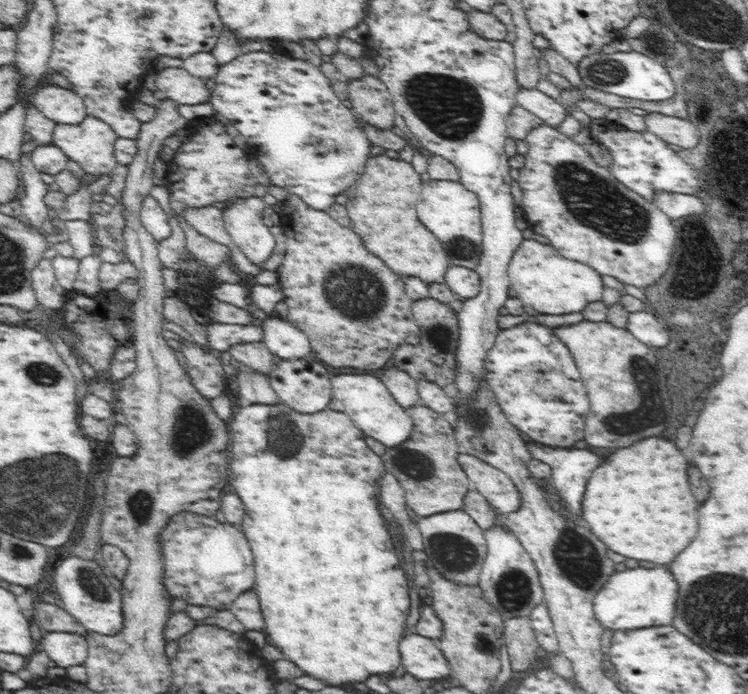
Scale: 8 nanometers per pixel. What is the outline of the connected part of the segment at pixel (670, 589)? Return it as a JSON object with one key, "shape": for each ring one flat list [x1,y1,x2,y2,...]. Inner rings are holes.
{"shape":[[664,566,664,568,652,568,652,570,646,570,646,568,628,568,628,570,612,574,603,584,603,587,597,590,593,602,594,616,599,624,605,629,609,628,612,631,672,625,676,610,678,589,678,583,669,571,668,566]]}

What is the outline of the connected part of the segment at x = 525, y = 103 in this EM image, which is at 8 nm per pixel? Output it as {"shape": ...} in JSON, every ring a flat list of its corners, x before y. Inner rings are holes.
{"shape":[[519,87,516,98,518,105,542,119,551,131,554,131,566,118,566,109,559,101,536,88]]}

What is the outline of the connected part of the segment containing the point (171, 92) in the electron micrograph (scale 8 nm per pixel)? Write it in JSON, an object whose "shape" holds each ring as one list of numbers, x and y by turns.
{"shape":[[166,67,157,72,155,84,157,90,162,90,163,95,172,99,178,105,193,105,211,100,211,91,204,80,192,76,184,67]]}

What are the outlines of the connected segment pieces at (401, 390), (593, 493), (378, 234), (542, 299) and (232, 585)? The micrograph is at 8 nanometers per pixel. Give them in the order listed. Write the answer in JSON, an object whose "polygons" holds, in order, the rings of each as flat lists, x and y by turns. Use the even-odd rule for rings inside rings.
{"polygons":[[[386,366,377,372,377,376,402,408,407,410,411,406,422,404,417,381,406,371]],[[648,438,636,442,630,448,616,450,606,458,602,466,598,466,592,478,586,484,586,492,582,496,582,522,592,528,594,536,606,544,608,550,622,554,632,560,648,560,656,564,670,564,696,536,698,520,696,520,698,500,690,492,688,474,686,474,686,458,676,450,676,446,662,438]],[[375,155,368,159,362,176,344,193,348,196,345,203,348,216,366,248,384,260,388,268,396,275,408,278,416,276,424,283,445,283,446,272,451,266,448,253,443,248,441,241,422,224,418,218,416,205,423,185,420,175,412,165,401,159,390,158,386,155]],[[524,239,516,248,508,266,511,287,521,304,540,315,561,316,570,312,583,312,588,304,602,301,605,286,602,276,589,265,569,260,550,245]],[[182,512,174,516,162,528,158,543,162,545,162,561,164,561,164,574,162,581,166,591,172,598,182,598,187,605,210,606,219,611,230,610,230,605,243,592,249,591,254,586,254,556,242,527,228,522,220,523,214,518,194,516,194,513]]]}

